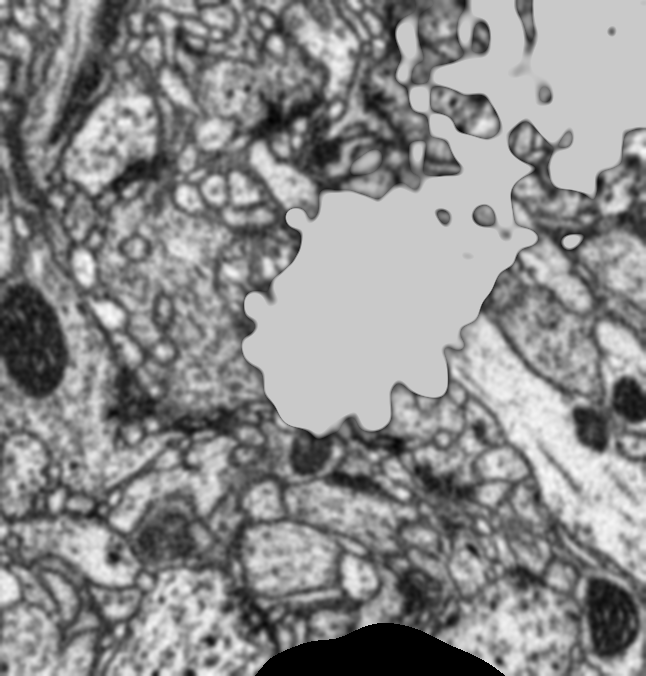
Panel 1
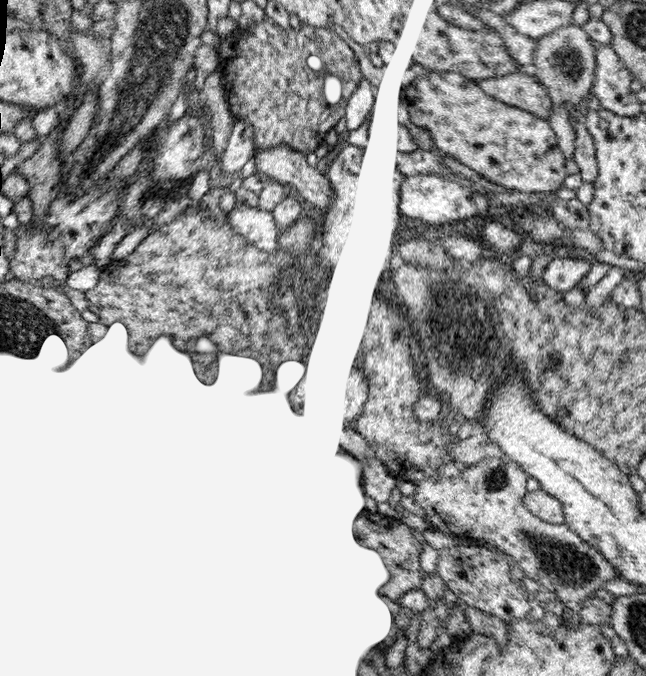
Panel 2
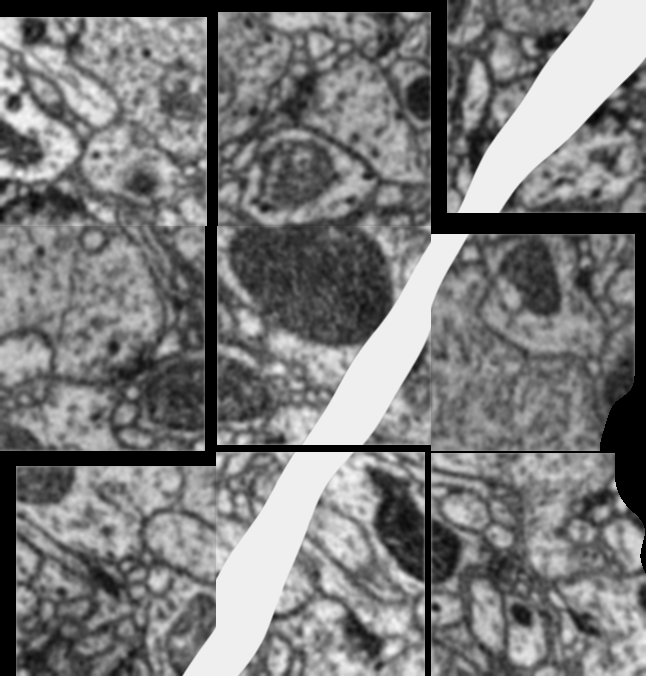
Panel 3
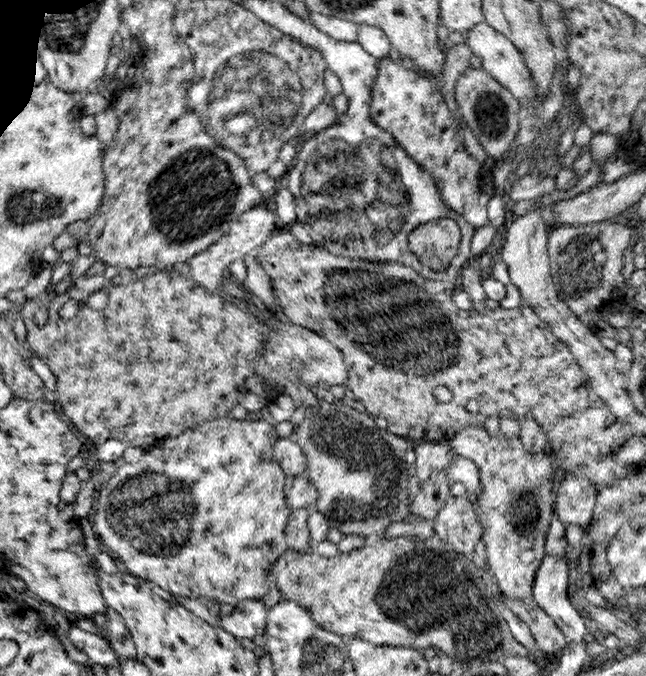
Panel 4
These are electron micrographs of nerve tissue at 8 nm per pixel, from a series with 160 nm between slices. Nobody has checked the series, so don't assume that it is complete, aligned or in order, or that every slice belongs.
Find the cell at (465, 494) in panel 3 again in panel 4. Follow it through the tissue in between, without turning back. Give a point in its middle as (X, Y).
(574, 499)

